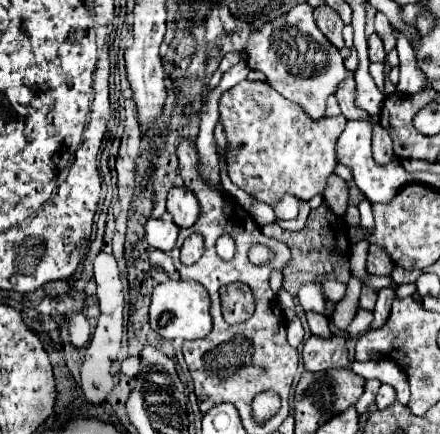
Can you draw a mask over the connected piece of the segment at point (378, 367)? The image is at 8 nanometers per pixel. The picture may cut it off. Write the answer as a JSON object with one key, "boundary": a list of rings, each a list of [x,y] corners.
{"boundary":[[[383,358],[383,360],[369,360],[369,362],[351,362],[351,370],[363,378],[377,378],[383,384],[389,384],[395,388],[397,392],[397,400],[401,404],[409,402],[409,382],[403,370],[399,370],[399,366],[395,366],[393,360]]]}

